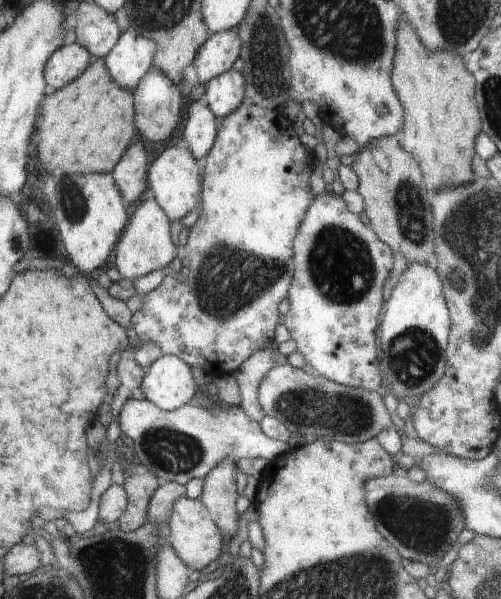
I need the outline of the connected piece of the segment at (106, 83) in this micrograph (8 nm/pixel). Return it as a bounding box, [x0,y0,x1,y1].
[39,58,135,175]

